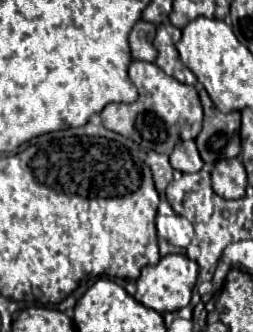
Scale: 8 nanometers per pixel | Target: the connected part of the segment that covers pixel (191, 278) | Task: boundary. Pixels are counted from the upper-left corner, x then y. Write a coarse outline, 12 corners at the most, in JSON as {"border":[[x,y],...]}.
{"border":[[168,254],[146,266],[134,298],[156,312],[188,306],[198,264]]}

